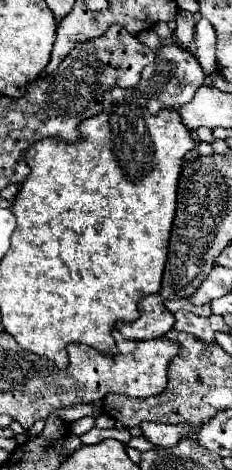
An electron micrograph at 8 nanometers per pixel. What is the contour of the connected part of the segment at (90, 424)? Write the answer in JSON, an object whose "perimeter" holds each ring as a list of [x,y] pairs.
{"perimeter":[[[90,416],[81,418],[71,424],[71,433],[77,436],[85,434],[94,427],[95,418],[90,418]]]}

